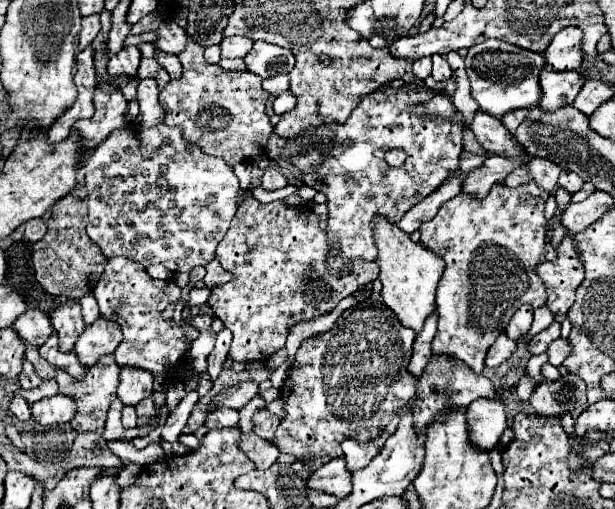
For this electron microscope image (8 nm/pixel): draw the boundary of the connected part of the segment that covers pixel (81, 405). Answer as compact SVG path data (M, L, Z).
M106 354L102 356L86 374L86 378L82 380L76 380L76 378L70 378L70 374L66 374L66 370L56 370L56 382L60 386L60 394L66 394L66 396L72 396L76 400L76 414L70 422L70 426L78 432L102 432L104 430L104 422L106 422L106 412L110 408L110 404L118 398L116 396L116 386L118 386L118 374L120 374L122 368L116 366L114 362L114 354Z

